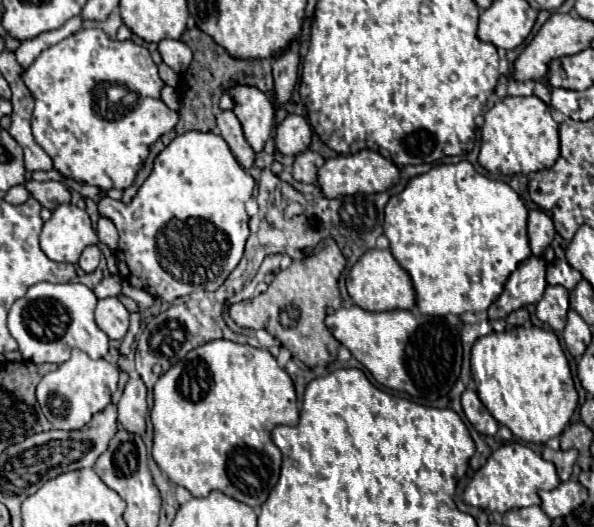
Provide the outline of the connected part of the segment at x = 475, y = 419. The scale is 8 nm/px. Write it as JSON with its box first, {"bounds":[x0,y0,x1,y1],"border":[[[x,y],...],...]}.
{"bounds":[462,388,498,436],"border":[[[468,388],[468,390],[462,394],[462,408],[464,408],[464,414],[466,414],[466,418],[470,420],[470,424],[472,424],[480,434],[486,434],[486,436],[494,436],[494,434],[496,434],[498,422],[492,418],[492,414],[488,412],[488,408],[480,402],[476,390]]]}

